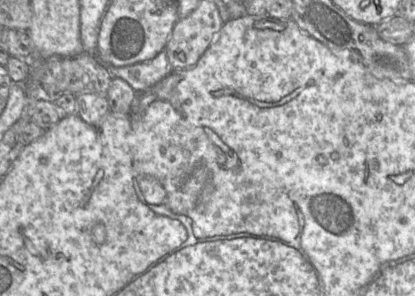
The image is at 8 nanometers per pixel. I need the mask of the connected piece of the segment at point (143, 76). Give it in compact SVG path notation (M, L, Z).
M165 50L151 60L133 65L115 67L106 62L101 64L112 77L125 80L135 92L149 89L172 71Z

